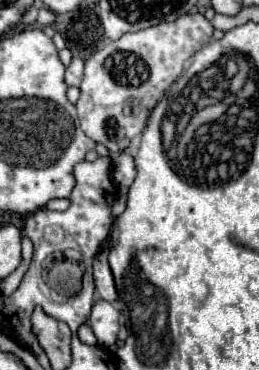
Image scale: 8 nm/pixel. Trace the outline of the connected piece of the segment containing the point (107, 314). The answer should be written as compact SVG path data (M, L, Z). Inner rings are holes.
M95 300L89 314L89 326L97 336L97 344L103 348L111 348L117 342L119 312L113 308L113 304L105 300Z

